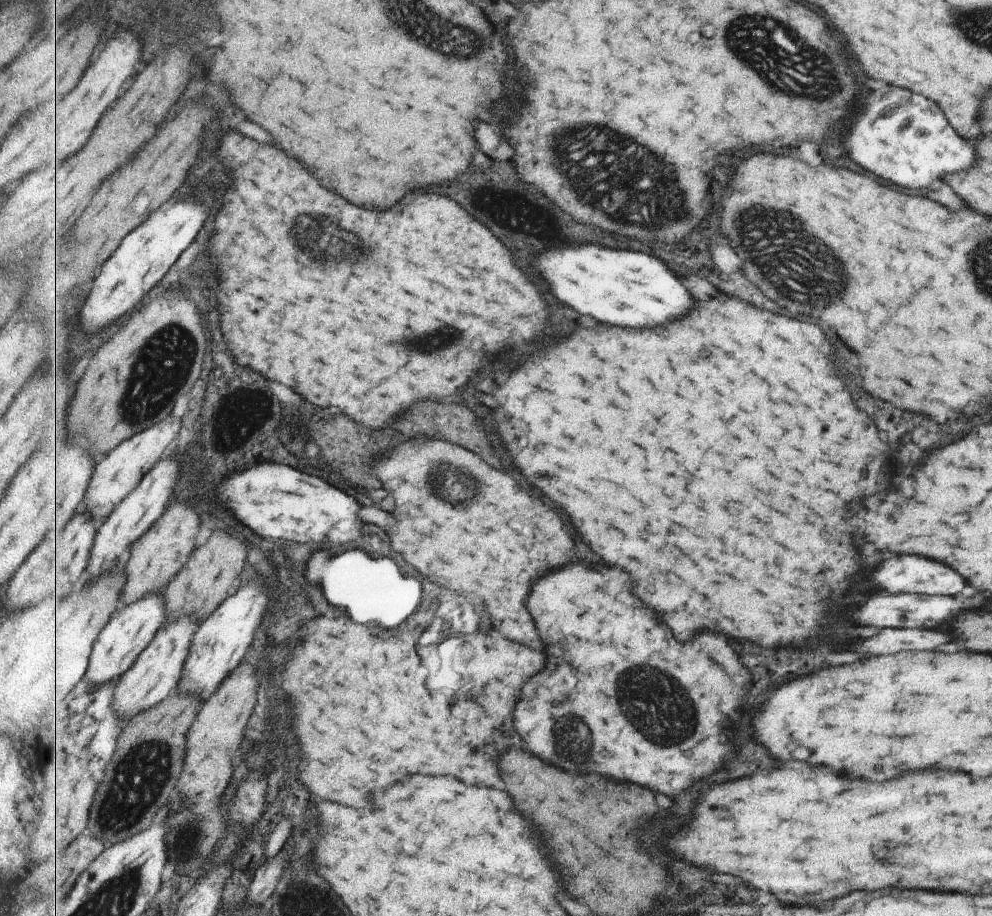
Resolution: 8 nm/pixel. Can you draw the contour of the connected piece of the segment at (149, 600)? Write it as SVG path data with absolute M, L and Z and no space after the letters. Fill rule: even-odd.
M163 591L143 597L132 605L124 606L118 612L118 616L109 621L98 637L96 646L93 649L90 665L88 668L88 680L101 685L123 677L137 661L141 653L152 644L156 634L165 626L165 600Z

